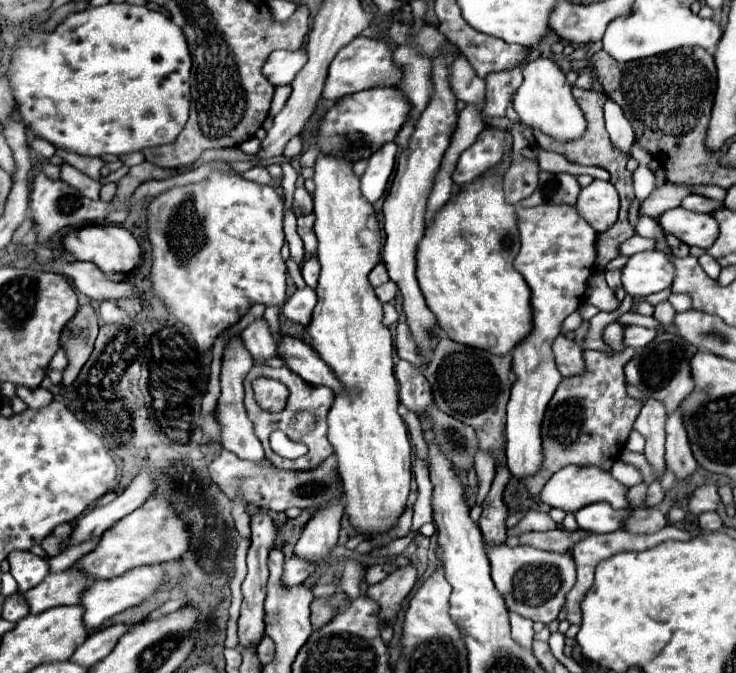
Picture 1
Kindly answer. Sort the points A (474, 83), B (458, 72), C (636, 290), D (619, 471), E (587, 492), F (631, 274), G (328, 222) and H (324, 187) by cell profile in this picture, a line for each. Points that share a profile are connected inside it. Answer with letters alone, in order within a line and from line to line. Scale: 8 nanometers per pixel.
A B
C F
D
E
G H

